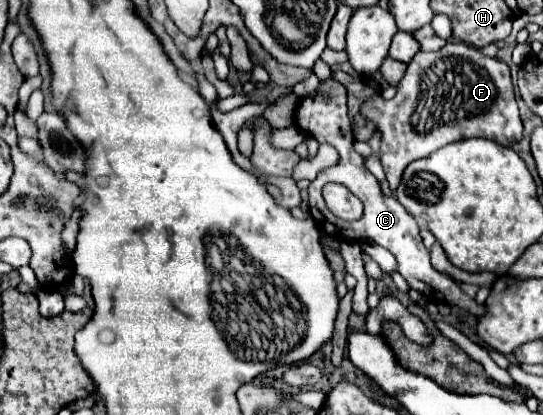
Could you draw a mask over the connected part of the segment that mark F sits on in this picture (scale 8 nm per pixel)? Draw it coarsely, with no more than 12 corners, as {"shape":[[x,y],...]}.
{"shape":[[466,43],[420,51],[362,105],[396,191],[470,137],[522,139],[510,69]]}

